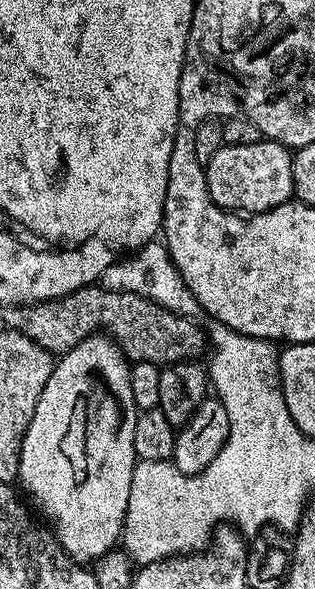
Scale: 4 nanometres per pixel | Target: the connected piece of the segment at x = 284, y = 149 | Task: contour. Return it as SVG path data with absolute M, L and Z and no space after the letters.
M266 138L243 146L224 144L223 148L217 150L217 154L213 154L211 161L205 165L207 193L210 194L211 200L217 207L228 210L238 210L243 214L264 212L270 208L276 208L277 206L286 204L295 195L295 191L293 190L292 155L293 152L290 147Z

